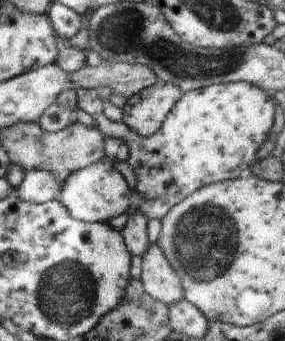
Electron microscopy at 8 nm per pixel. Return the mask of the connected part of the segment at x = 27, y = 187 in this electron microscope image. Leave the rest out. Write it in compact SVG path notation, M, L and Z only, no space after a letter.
M34 168L26 171L17 192L23 200L43 204L56 199L60 188L61 181L50 170Z

